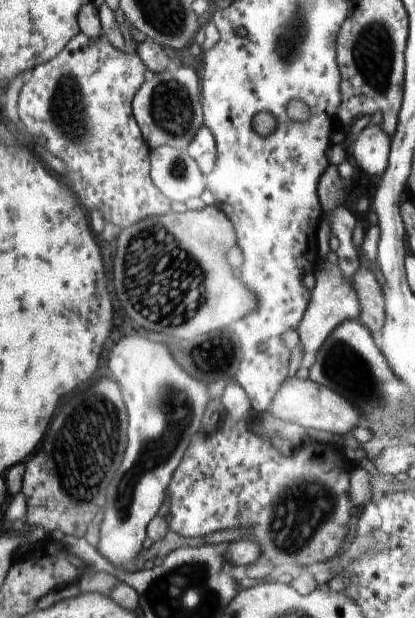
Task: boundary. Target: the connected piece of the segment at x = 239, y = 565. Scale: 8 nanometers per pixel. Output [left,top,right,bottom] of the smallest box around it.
[225,537,262,589]

